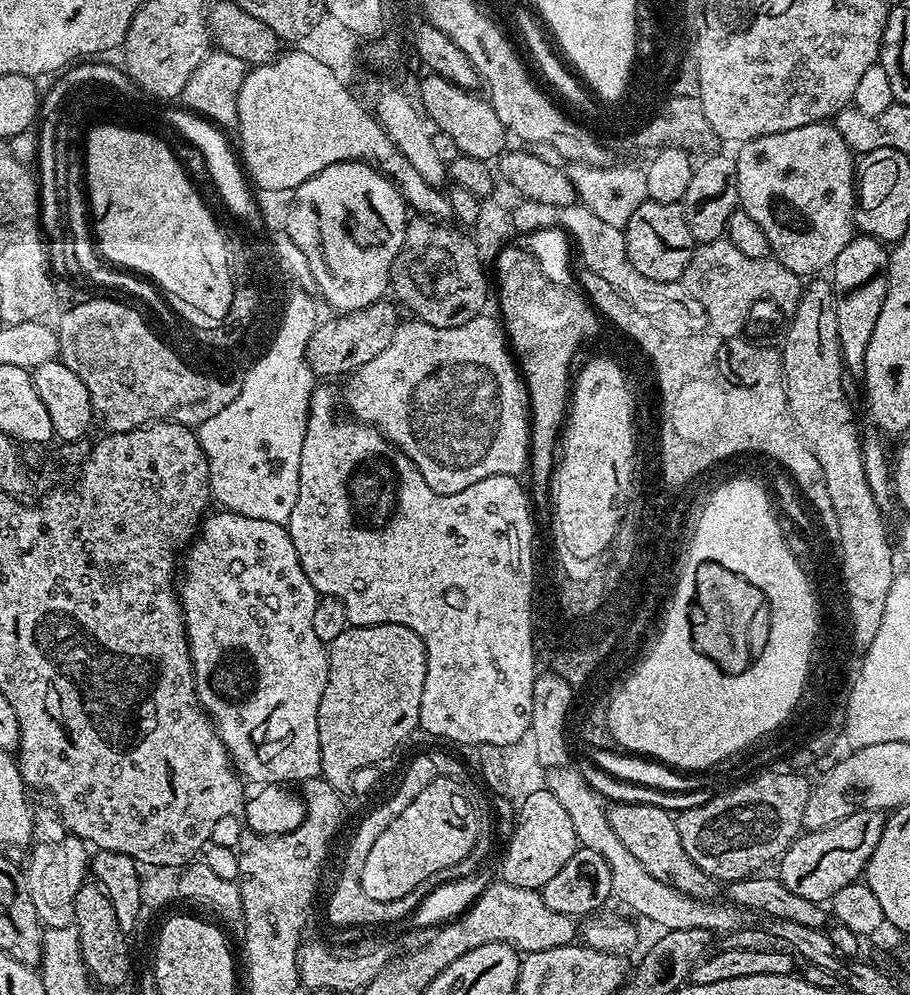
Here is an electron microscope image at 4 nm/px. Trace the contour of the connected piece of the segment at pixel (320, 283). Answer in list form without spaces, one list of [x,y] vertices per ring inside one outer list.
[[[343,160],[326,166],[294,191],[286,236],[306,254],[323,303],[343,314],[385,299],[392,263],[410,219],[410,209],[396,185],[363,160]]]

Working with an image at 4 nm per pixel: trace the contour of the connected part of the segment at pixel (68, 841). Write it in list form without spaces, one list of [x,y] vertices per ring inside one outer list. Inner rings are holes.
[[[71,834],[58,842],[42,842],[35,846],[28,868],[26,864],[25,880],[35,912],[47,929],[69,928],[75,923],[74,900],[86,882],[89,870],[90,852],[87,845]]]

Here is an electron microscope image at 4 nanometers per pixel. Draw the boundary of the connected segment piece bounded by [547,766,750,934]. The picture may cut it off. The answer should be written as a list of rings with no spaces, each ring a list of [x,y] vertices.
[[[579,767],[551,769],[547,773],[547,789],[554,794],[554,798],[558,798],[558,802],[562,802],[566,814],[570,814],[570,822],[574,822],[577,845],[594,850],[594,854],[602,854],[602,858],[606,858],[610,866],[613,897],[617,901],[620,899],[626,907],[633,908],[638,915],[661,924],[661,929],[670,932],[706,928],[714,934],[723,934],[736,932],[749,923],[749,913],[732,902],[720,904],[721,902],[695,900],[684,892],[674,890],[666,882],[654,878],[654,874],[650,874],[646,866],[642,866],[642,862],[638,862],[638,858],[634,858],[634,854],[626,850],[622,838],[614,834],[614,826],[610,826],[608,821],[608,808],[604,797],[593,791],[580,773]]]

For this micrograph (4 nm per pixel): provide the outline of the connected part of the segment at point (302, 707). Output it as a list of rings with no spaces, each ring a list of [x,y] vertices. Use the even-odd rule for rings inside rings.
[[[213,511],[205,519],[196,539],[187,549],[182,560],[182,579],[178,584],[180,605],[184,607],[184,623],[188,627],[188,649],[192,655],[192,673],[196,676],[196,696],[200,699],[204,711],[211,716],[217,734],[228,747],[228,755],[231,756],[236,771],[245,781],[253,780],[256,786],[288,786],[292,784],[291,780],[297,780],[297,782],[313,780],[321,775],[318,702],[322,702],[322,690],[326,690],[328,677],[328,649],[318,638],[318,634],[314,634],[314,610],[318,593],[314,590],[310,578],[306,578],[306,570],[302,568],[298,550],[294,548],[294,542],[285,525],[278,522],[262,522],[262,518],[246,518],[237,512],[218,511],[220,512]]]

